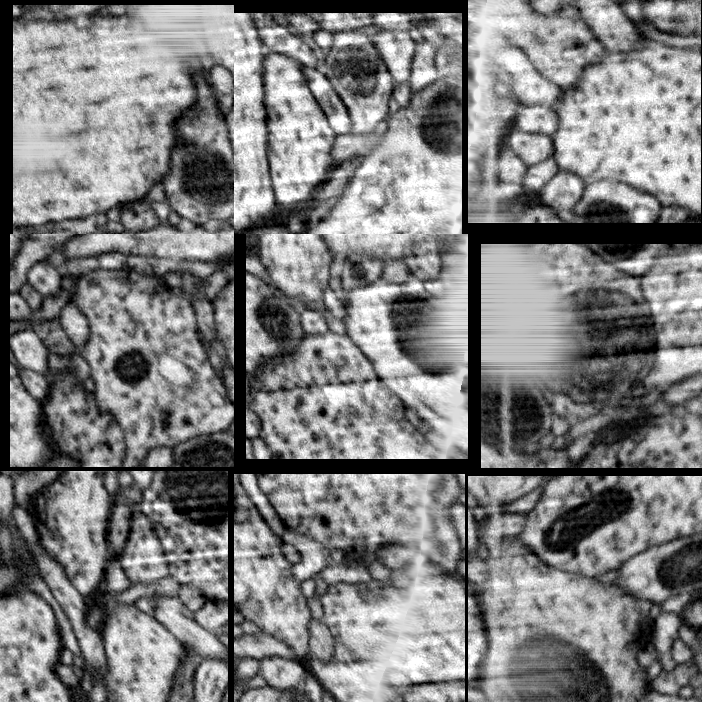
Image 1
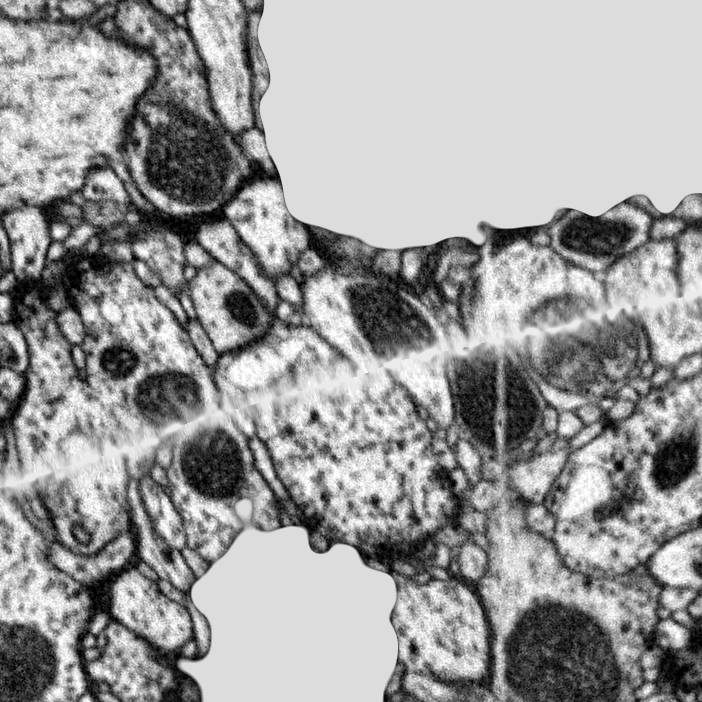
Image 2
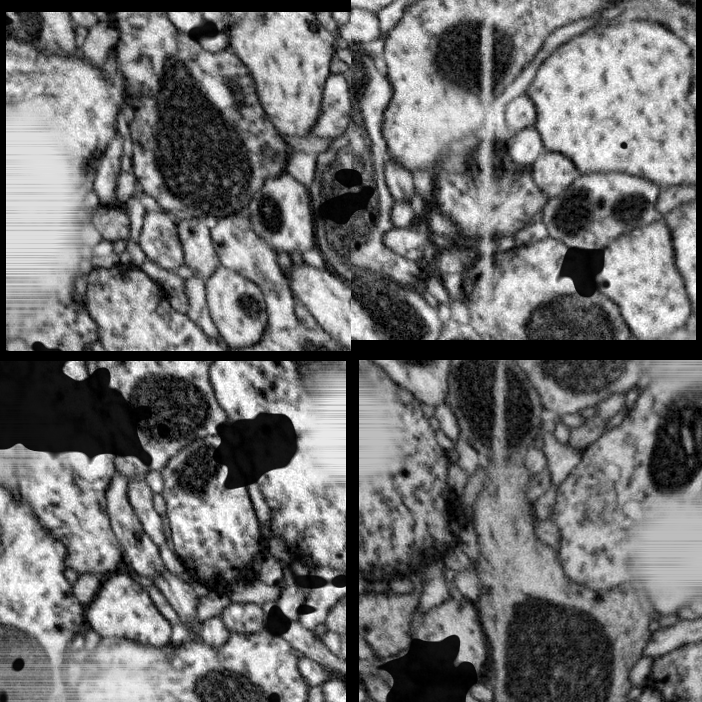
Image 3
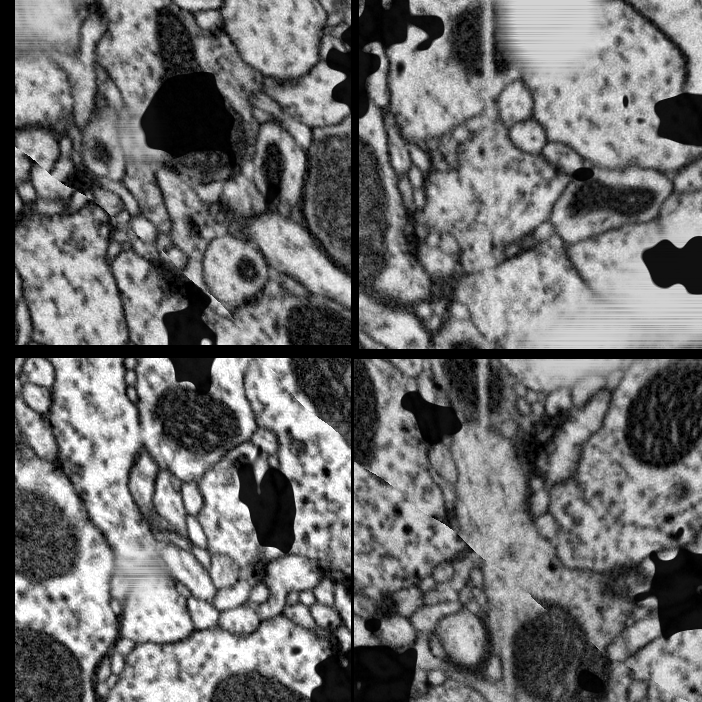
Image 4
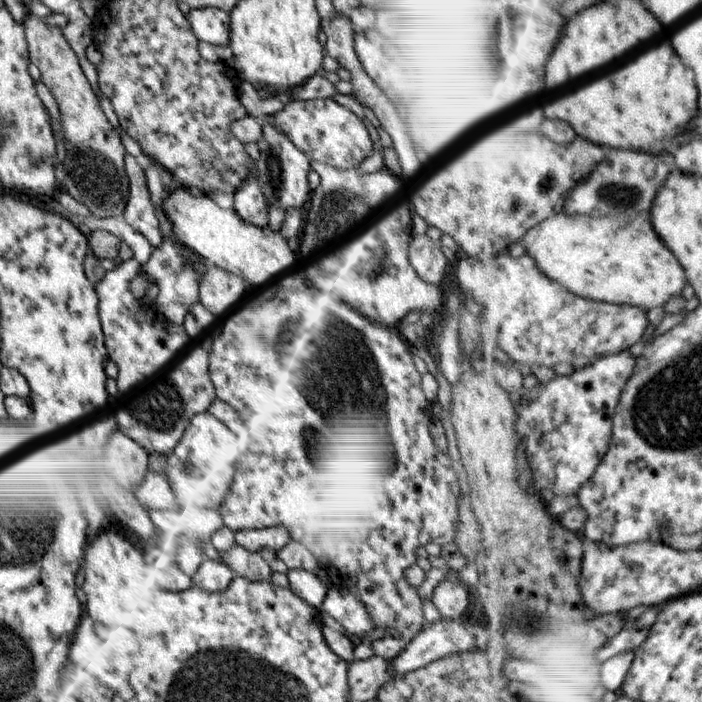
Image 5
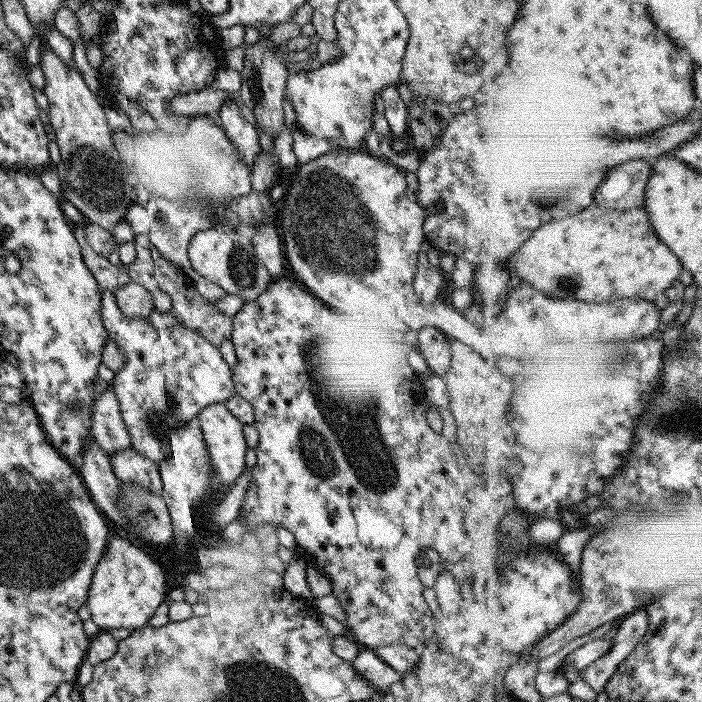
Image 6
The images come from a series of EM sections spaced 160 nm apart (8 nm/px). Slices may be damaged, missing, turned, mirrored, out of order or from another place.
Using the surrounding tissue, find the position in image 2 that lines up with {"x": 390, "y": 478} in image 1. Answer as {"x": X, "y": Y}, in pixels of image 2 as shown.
{"x": 404, "y": 460}

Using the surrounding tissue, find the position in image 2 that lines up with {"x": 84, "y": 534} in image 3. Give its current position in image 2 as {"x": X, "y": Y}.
{"x": 99, "y": 522}

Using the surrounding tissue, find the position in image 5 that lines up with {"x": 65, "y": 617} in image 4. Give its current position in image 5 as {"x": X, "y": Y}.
{"x": 27, "y": 595}

